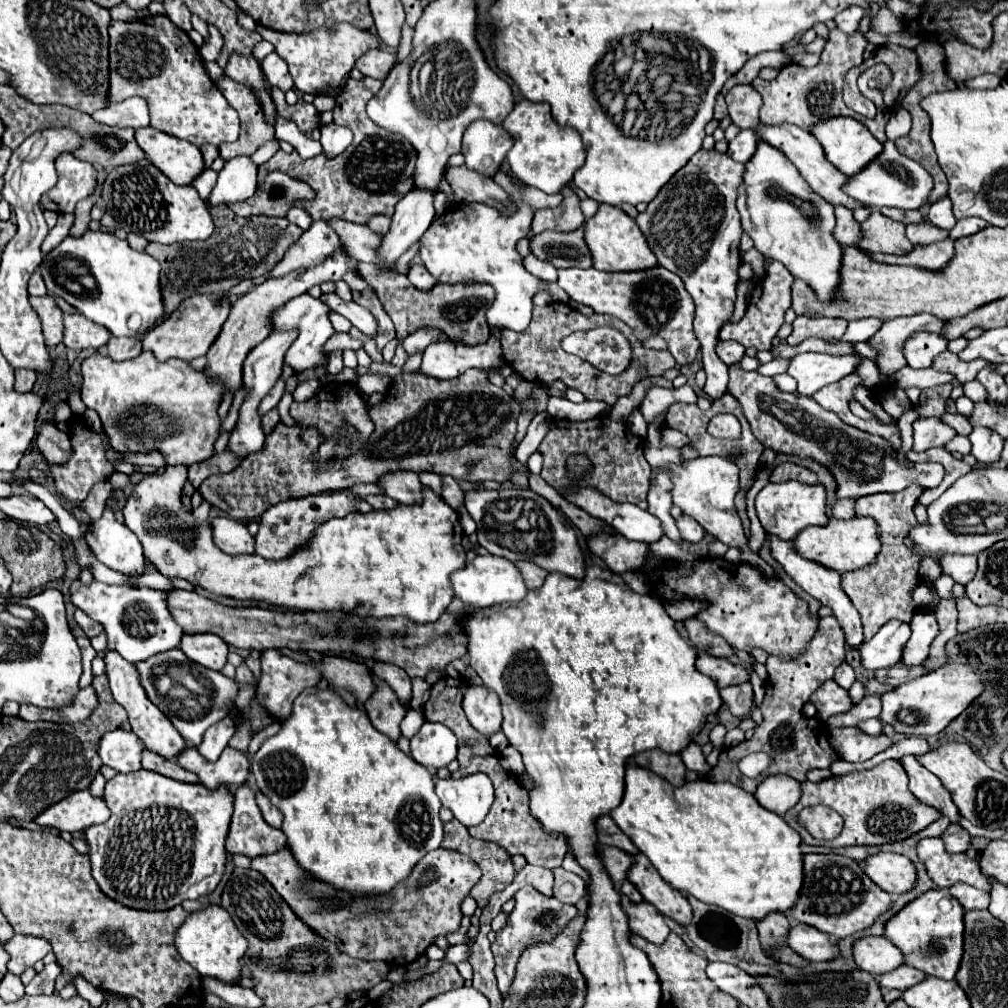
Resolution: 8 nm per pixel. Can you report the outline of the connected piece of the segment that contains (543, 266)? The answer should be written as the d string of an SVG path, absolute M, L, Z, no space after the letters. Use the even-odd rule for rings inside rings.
M528 255L524 259L524 267L530 269L530 273L534 273L536 277L542 277L546 281L556 281L556 267L548 261L542 261L538 259L536 255Z

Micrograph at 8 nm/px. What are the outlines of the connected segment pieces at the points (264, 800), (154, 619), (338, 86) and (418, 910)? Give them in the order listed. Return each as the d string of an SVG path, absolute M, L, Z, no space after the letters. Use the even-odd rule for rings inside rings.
M256 791L256 801L258 801L258 807L260 807L262 817L266 819L266 823L270 823L272 827L280 827L280 823L282 823L282 813L270 803L270 799L268 799L262 791Z
M74 581L70 593L76 607L80 607L86 615L104 625L104 631L108 635L108 649L118 651L126 661L140 663L156 653L178 647L182 639L184 631L172 619L164 595L156 589L134 585L106 585L98 581L82 585L80 581Z
M350 23L334 25L334 29L316 29L312 33L282 33L274 29L266 29L262 25L256 27L256 31L270 41L276 47L276 53L288 63L290 75L294 79L294 85L304 93L322 95L328 87L332 87L332 95L338 95L342 91L342 79L350 73L356 59L366 53L368 49L378 49L378 37L374 37L370 31L356 29Z
M286 847L274 855L254 857L250 867L274 885L302 921L306 921L318 935L334 941L340 951L356 959L386 961L394 967L416 961L426 953L436 937L458 929L462 921L460 905L480 877L480 869L470 861L470 857L440 847L430 851L426 855L428 861L420 861L412 875L392 893L376 899L354 899L346 891L336 891L310 877L290 855L292 853ZM418 879L422 879L424 885L418 885Z

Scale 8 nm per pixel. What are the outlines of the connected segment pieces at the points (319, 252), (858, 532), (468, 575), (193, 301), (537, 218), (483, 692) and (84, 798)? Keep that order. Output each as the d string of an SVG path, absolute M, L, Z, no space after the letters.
M314 221L310 229L288 249L284 259L270 271L270 279L284 277L298 269L310 269L320 265L328 255L340 251L340 239L326 221Z
M854 515L852 519L830 517L830 523L824 527L816 527L816 525L806 527L796 537L794 543L802 557L822 563L830 569L836 569L838 573L870 565L874 561L874 557L878 557L880 545L882 545L880 537L878 537L878 523L872 517L862 517L862 515Z
M476 555L476 559L466 563L464 569L456 569L450 575L450 585L454 589L454 595L466 607L472 607L472 609L484 609L500 603L516 603L516 601L522 601L524 595L528 593L516 565L512 561L506 561L494 555Z
M208 293L208 295L194 295L180 303L180 307L160 325L146 331L142 339L142 349L152 351L160 361L166 361L170 357L182 359L190 363L196 357L206 355L208 347L214 343L222 323L226 321L230 311L228 295L226 293Z
M564 189L564 201L554 209L542 209L534 215L532 233L538 235L542 231L574 231L584 223L584 213L578 207L578 197L570 189Z
M468 687L464 693L462 707L470 725L484 737L490 737L492 733L500 731L502 711L498 705L498 697L492 691L484 687Z
M88 789L72 793L66 801L54 803L42 815L38 815L38 825L52 825L60 831L82 831L90 825L98 825L108 821L110 809L104 799L90 795Z

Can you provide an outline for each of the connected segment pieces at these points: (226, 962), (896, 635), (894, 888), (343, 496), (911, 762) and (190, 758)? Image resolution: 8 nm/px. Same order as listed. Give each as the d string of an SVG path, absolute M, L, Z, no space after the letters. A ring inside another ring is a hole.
M206 905L200 911L192 911L186 921L174 933L174 945L184 961L188 961L200 975L218 977L226 983L236 983L240 977L240 959L248 947L246 937L236 929L234 921L220 905Z
M898 619L888 621L870 641L860 645L860 661L866 669L878 671L882 667L892 667L902 657L902 645L910 639L910 623Z
M876 853L862 861L866 875L886 893L904 893L916 881L912 861L898 853Z
M318 493L318 495L308 495L308 497L300 497L300 499L290 499L290 501L282 501L278 505L272 505L262 517L260 517L260 529L254 537L256 543L256 553L262 555L264 559L284 559L288 557L296 547L304 545L314 529L328 521L330 517L344 517L350 511L354 511L352 507L352 495L350 493Z
M904 755L902 765L910 777L910 791L914 793L916 799L920 799L922 803L938 809L942 815L946 815L952 823L960 821L960 811L954 805L950 793L944 789L944 785L940 783L940 779L930 773L928 769L924 769L914 755Z
M186 747L186 753L176 761L180 767L198 775L200 783L208 789L218 785L242 785L248 777L248 759L242 751L226 747L216 763L206 761L196 747Z

